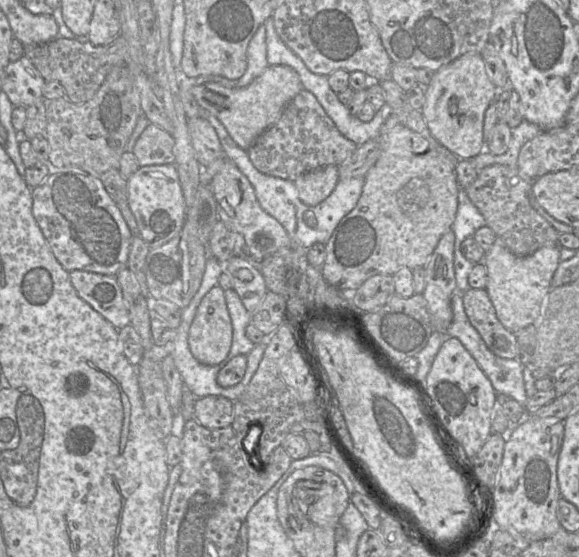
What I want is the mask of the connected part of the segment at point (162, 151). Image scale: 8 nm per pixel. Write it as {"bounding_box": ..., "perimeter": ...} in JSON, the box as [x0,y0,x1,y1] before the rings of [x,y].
{"bounding_box":[133,123,174,167],"perimeter":[[[150,123],[138,137],[133,153],[139,167],[174,164],[174,138],[166,130]]]}

